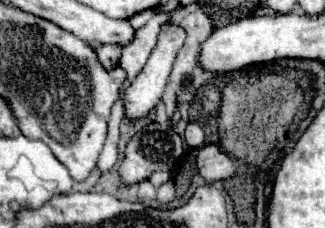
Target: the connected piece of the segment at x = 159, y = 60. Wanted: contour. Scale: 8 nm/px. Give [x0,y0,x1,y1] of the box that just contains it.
[126,25,184,119]

